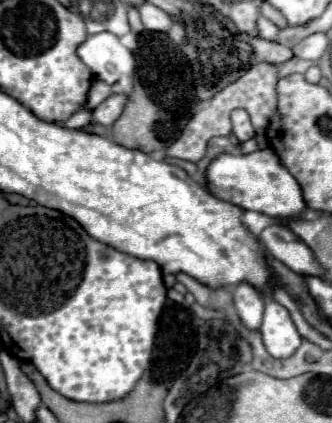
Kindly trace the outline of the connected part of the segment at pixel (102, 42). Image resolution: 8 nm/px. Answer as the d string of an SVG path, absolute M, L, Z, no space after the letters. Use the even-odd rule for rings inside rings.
M110 31L88 35L78 47L78 57L94 73L96 79L114 85L120 77L132 75L136 69L135 55L138 37L130 31L117 36Z

